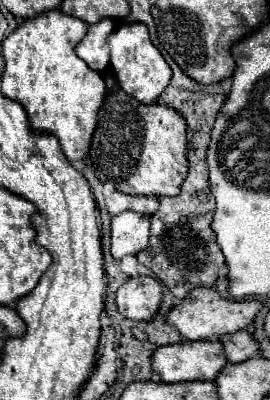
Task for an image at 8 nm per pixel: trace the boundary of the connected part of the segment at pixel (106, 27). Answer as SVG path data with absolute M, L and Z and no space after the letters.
M104 18L92 26L88 26L86 36L74 46L74 52L92 68L102 72L108 66L108 36L114 30L114 20Z

